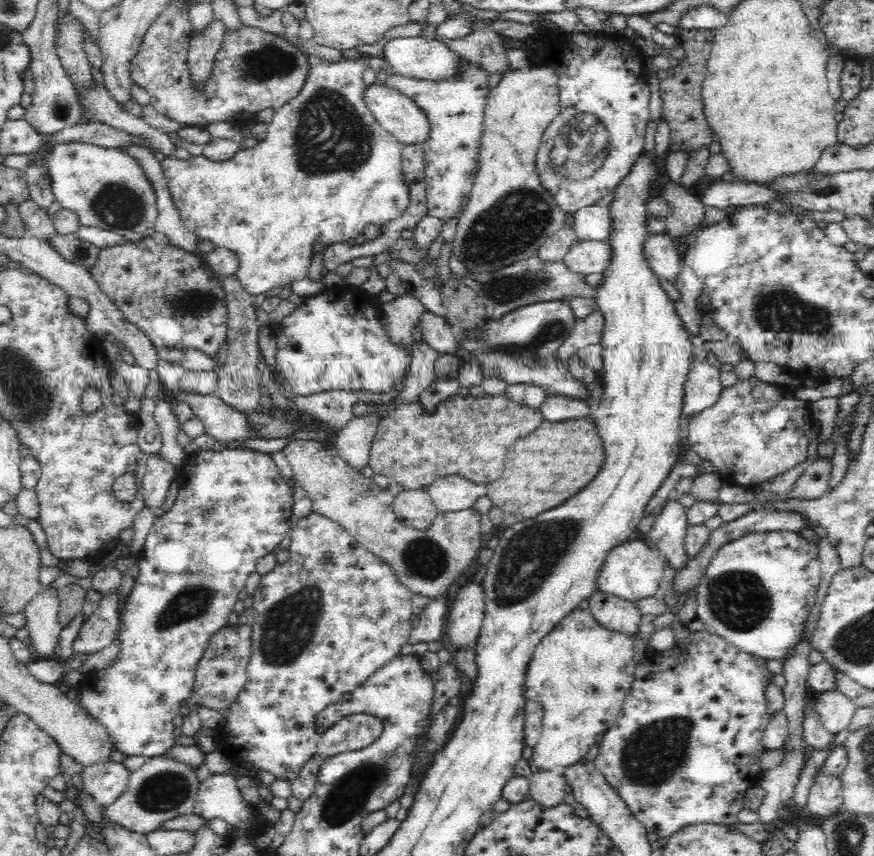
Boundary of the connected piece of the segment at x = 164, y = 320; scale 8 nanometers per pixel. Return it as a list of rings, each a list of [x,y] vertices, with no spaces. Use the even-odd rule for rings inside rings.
[[[154,233],[136,243],[123,243],[103,249],[94,266],[88,268],[93,280],[114,304],[135,324],[156,348],[176,348],[186,351],[194,348],[206,356],[215,357],[220,346],[227,342],[227,307],[223,304],[222,278],[211,269],[204,271],[201,262],[190,253],[174,247],[161,233]]]

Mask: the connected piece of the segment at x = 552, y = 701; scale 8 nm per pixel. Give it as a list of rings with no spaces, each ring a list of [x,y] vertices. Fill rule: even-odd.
[[[580,607],[573,608],[565,617],[562,617],[558,624],[550,631],[547,632],[540,642],[534,648],[534,652],[530,657],[529,663],[526,665],[524,673],[524,701],[532,701],[538,703],[542,707],[543,720],[542,720],[542,734],[539,741],[532,748],[532,759],[534,759],[534,765],[540,771],[560,771],[563,768],[577,764],[581,759],[586,758],[586,754],[590,751],[592,745],[596,745],[596,736],[606,733],[618,717],[618,714],[622,711],[622,706],[626,696],[630,692],[630,688],[635,679],[635,668],[637,666],[634,661],[634,641],[632,641],[633,635],[626,633],[619,633],[607,628],[604,628],[602,624],[594,618],[592,611],[589,608],[582,609]]]

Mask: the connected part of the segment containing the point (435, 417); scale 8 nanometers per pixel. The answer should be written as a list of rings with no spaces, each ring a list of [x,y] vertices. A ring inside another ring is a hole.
[[[484,393],[479,399],[474,399],[470,395],[466,398],[456,395],[430,412],[426,412],[418,400],[412,404],[398,404],[392,412],[388,412],[379,420],[370,452],[369,467],[375,474],[387,476],[390,482],[400,484],[406,491],[421,489],[436,479],[452,475],[461,476],[474,484],[489,485],[502,476],[504,460],[514,440],[528,436],[542,421],[539,409],[514,404],[503,394],[490,396]]]

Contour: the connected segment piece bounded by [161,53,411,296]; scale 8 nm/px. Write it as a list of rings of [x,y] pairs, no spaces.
[[[360,53],[358,58],[340,57],[335,61],[324,59],[310,66],[302,88],[293,99],[274,111],[272,120],[267,123],[266,138],[259,141],[256,147],[241,149],[230,160],[222,162],[214,162],[204,155],[194,156],[188,160],[178,159],[174,156],[165,158],[161,162],[165,179],[168,181],[168,187],[170,187],[170,193],[172,193],[175,206],[180,212],[185,228],[189,232],[198,234],[202,243],[211,242],[215,247],[226,248],[234,252],[240,261],[240,269],[236,275],[237,280],[242,288],[253,296],[277,292],[296,280],[307,278],[314,256],[312,249],[314,242],[318,241],[324,246],[340,242],[347,243],[350,239],[357,239],[364,235],[367,226],[382,227],[399,220],[409,208],[409,188],[411,184],[408,183],[404,173],[402,173],[402,145],[394,135],[386,132],[378,124],[372,111],[365,105],[362,98],[366,86],[362,76],[364,76],[364,70],[370,68],[370,57],[371,55]]]

